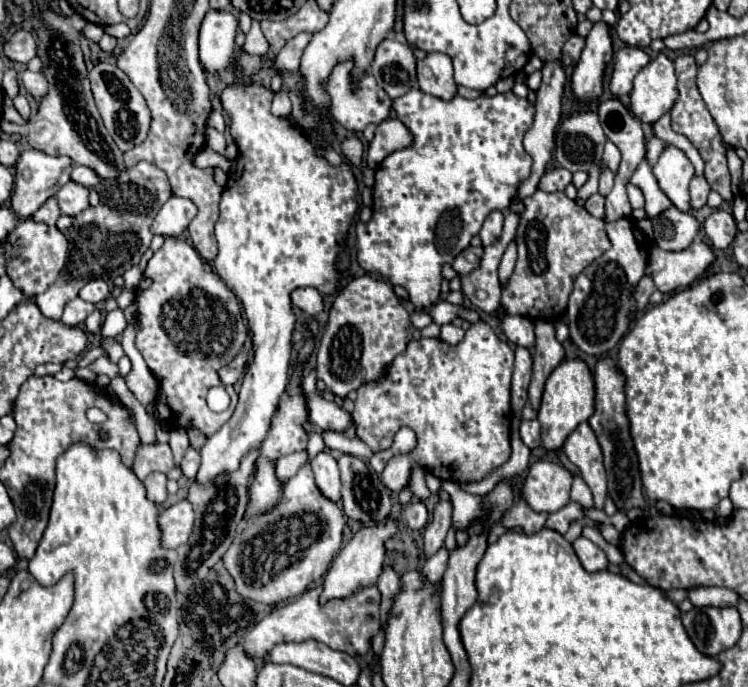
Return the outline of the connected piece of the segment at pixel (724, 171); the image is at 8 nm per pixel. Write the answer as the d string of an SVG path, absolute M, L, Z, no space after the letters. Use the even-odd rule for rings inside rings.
M682 53L676 57L674 61L676 65L676 75L678 75L678 101L674 103L670 117L672 117L672 129L676 133L682 133L684 137L688 137L688 141L698 149L700 157L704 159L706 167L704 167L704 177L710 183L710 187L714 191L718 191L726 201L732 199L731 176L728 165L726 165L726 151L724 151L724 143L722 143L722 135L718 131L718 125L714 123L710 111L706 109L698 89L696 89L696 71L698 65L694 61L694 57L690 53Z

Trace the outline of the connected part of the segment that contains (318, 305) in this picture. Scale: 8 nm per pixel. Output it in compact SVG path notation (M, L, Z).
M304 287L304 289L296 289L292 293L292 303L296 307L300 307L302 311L306 311L308 315L320 315L324 311L324 303L322 303L322 295L312 289L312 287Z

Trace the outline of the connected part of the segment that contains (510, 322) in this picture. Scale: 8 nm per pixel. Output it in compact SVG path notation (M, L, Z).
M502 317L502 331L506 333L506 337L520 347L532 349L534 347L534 323L526 317Z

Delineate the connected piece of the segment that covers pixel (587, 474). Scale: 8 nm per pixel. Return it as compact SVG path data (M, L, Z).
M584 421L580 423L564 441L564 453L580 469L586 485L594 497L594 509L602 509L606 501L606 473L602 465L602 451L596 443L592 427Z

